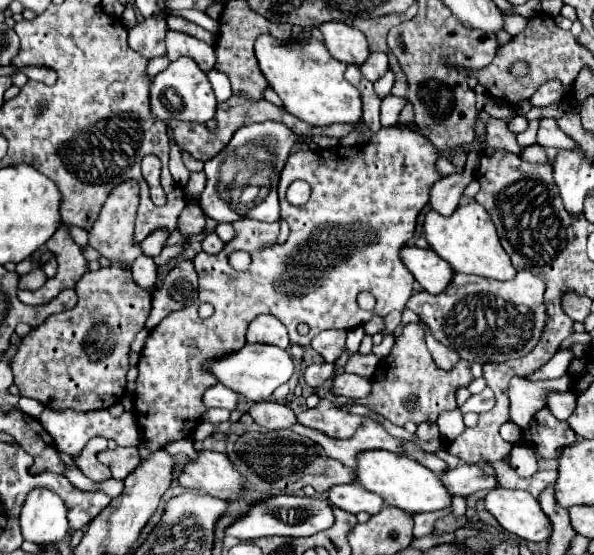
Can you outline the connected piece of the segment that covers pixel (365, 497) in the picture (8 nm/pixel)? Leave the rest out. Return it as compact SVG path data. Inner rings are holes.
M349 483L349 485L337 485L333 489L329 489L329 501L349 513L369 513L369 515L377 515L385 503L379 495L363 489L363 485L359 483Z

